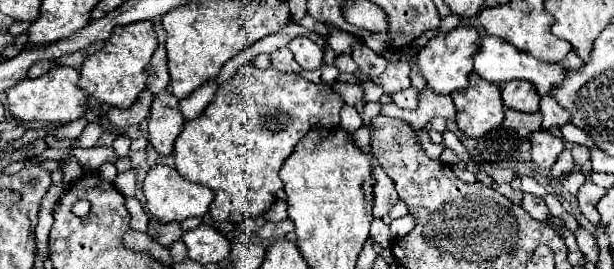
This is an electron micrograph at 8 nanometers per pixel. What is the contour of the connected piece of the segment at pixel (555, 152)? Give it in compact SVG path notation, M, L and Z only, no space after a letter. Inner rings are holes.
M544 129L532 133L530 143L532 143L532 161L542 169L550 169L564 149L564 141Z

